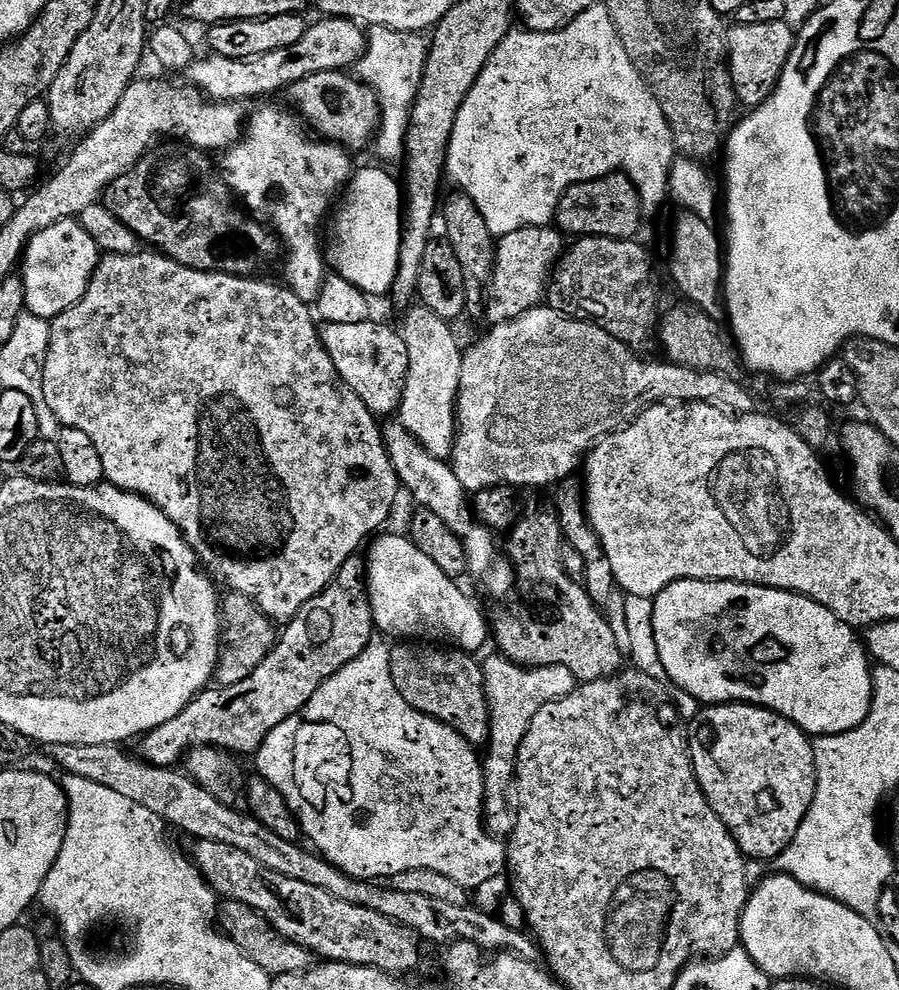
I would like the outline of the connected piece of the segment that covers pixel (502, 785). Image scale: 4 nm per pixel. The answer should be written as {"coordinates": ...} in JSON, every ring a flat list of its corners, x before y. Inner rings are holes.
{"coordinates":[[493,654,488,661,483,661,482,667,484,669,484,689,486,690,486,698,488,699,488,709,490,710,490,738,486,745,486,751,482,756,482,767,484,769,484,826,488,829,489,834,497,838,511,837,512,831,516,829,516,812,508,805,508,796,510,800,510,793,514,788,514,781,516,779,516,759,520,753,522,742,526,738,526,734,530,730,530,722,534,722,534,717,537,716,538,710,542,710,542,706,550,706,550,702,558,702,565,700,570,694,574,694,574,690,578,687,578,681,574,674,570,674,570,670,566,670,566,666,542,666,541,668,525,668,522,664,516,664,512,660,506,659,505,656]]}

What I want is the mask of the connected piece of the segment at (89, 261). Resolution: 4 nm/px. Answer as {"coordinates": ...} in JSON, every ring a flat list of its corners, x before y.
{"coordinates":[[79,219,63,220,54,226,50,226,41,232,35,232,32,241,24,247,22,263,18,268,18,275,24,283,24,307,27,315,37,316,46,321,53,321,70,310,84,297,86,290,92,281,92,275,96,273,102,259,102,253,94,238,86,234,86,230,80,225]]}

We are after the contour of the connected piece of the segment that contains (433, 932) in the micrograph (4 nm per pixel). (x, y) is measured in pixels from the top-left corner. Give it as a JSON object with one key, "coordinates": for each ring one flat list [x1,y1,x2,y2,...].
{"coordinates":[[53,744,52,760,70,776,86,778,90,782,98,782,98,786,107,786,117,794,130,798,130,802,138,802,138,806,146,806,165,825,181,828,186,835,196,840,218,842,222,846,234,846,234,850,242,850,242,854,250,854,254,862,266,866,266,870,274,870,274,874,282,874,282,878,290,878,294,882,306,882,306,886,318,886,318,890,326,890,334,898,342,902,350,902,372,910,402,926,414,930,421,941,432,944,451,946,456,943,473,943,486,953,508,953,524,962,539,965,542,953,533,937,510,930,499,915,491,916,475,906,450,906,446,902,434,902,434,898,425,898,423,894,402,894,402,890,394,890,391,886,381,886,376,882,356,880,340,872,329,860,300,844,291,844,285,840,277,840,274,833,266,830,266,826,243,811,235,812,231,803,211,796,207,789,179,771,168,768,155,768,153,764,145,764,143,759,127,756,123,747,115,744,102,746,82,746,81,744]]}

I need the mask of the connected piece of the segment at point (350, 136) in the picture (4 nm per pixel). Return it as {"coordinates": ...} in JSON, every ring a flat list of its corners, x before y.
{"coordinates":[[344,70,314,74,292,85,290,95,296,103,295,111,317,137,349,150,364,148,367,144,369,147,375,141,380,130,380,99,374,89,355,75]]}

